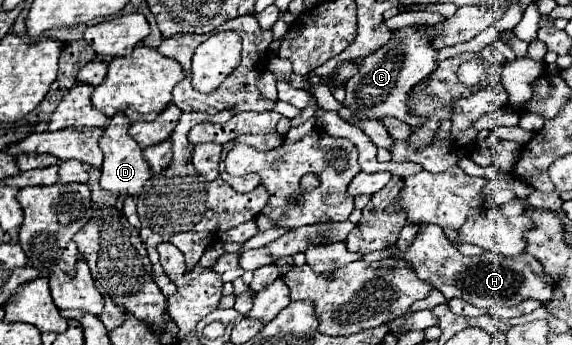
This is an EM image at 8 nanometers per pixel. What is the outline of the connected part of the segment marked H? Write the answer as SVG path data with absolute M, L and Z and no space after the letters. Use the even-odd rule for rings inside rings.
M428 226L422 228L412 242L412 246L406 252L392 248L380 250L380 252L370 252L364 254L364 262L378 262L380 258L386 256L398 256L402 260L408 260L414 266L414 272L418 274L420 280L426 280L432 284L432 288L440 290L444 298L462 298L474 306L480 308L496 308L496 306L516 306L528 298L536 298L540 302L552 300L552 282L544 274L542 264L530 256L530 254L520 254L520 256L500 256L494 252L484 252L482 256L462 256L458 248L446 238L442 228Z

